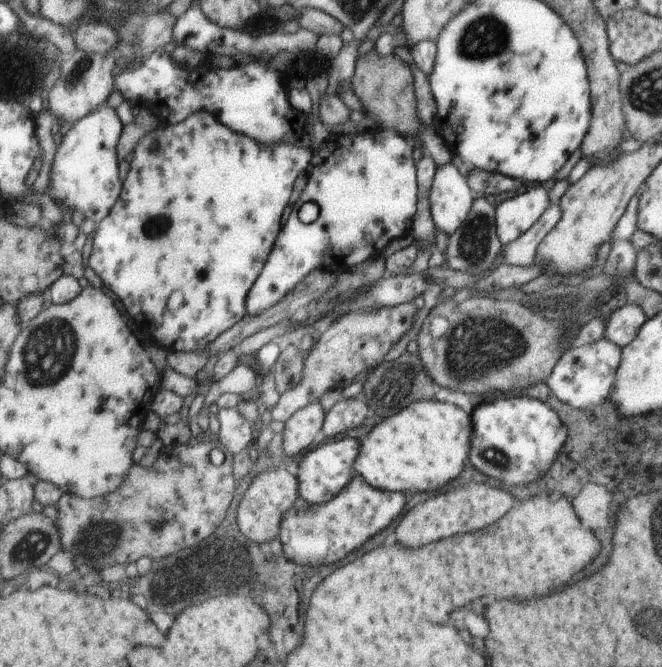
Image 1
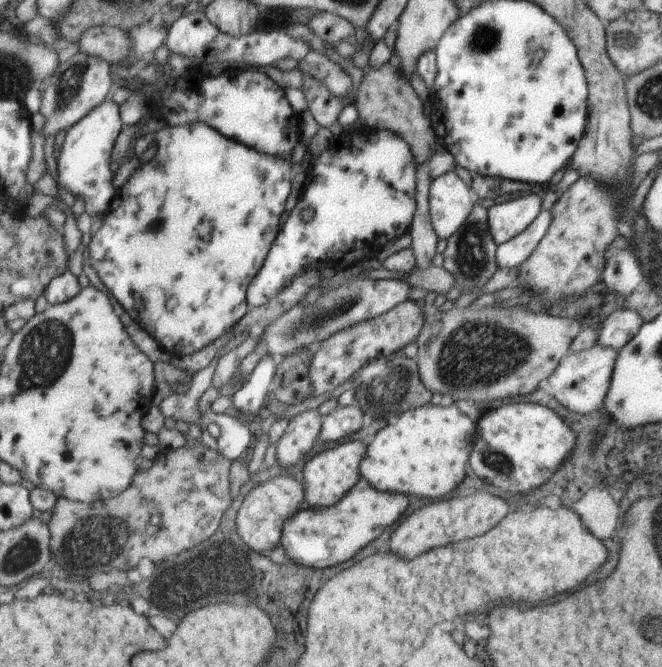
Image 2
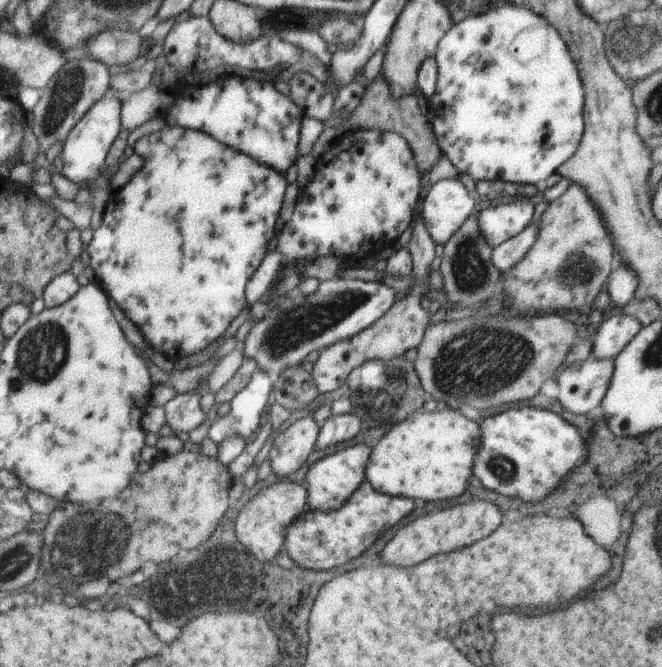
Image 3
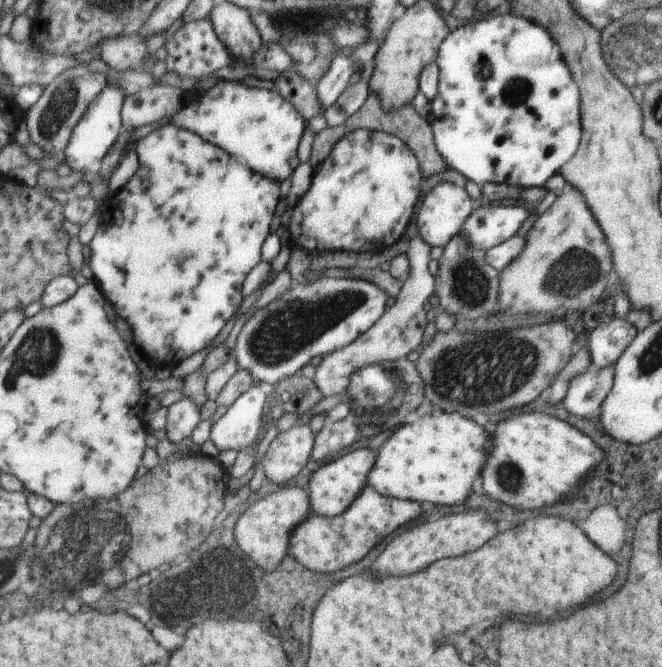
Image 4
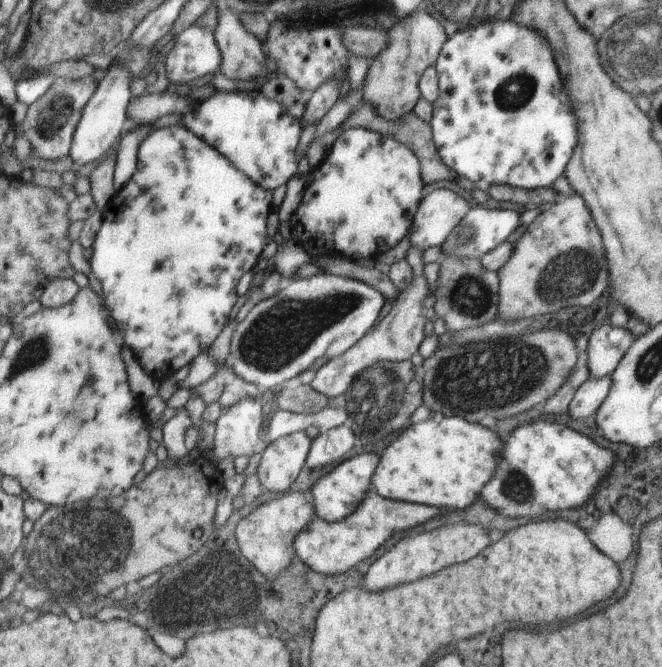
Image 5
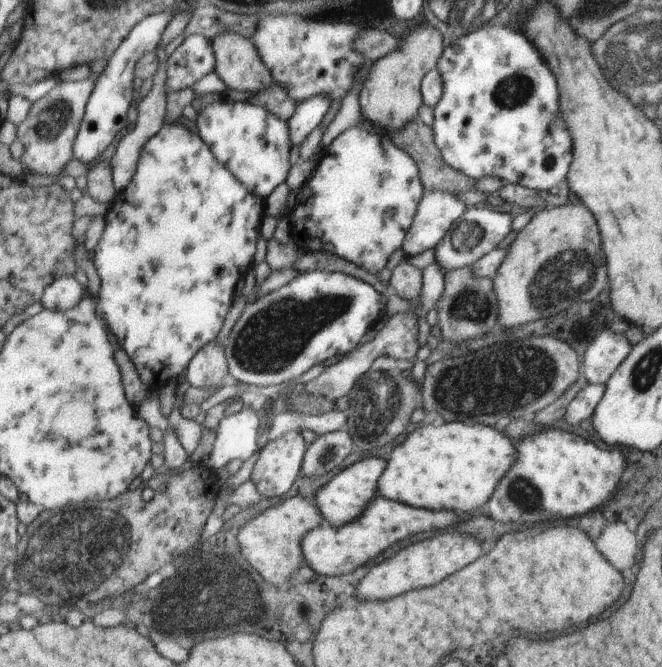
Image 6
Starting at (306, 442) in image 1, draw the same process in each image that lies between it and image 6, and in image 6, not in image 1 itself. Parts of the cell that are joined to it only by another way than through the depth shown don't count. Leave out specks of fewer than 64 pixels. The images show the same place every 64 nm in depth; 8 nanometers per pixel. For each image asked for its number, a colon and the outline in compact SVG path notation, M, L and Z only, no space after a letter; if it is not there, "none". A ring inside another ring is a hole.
2: M307 410L295 418L289 420L285 426L285 432L277 440L277 468L287 470L289 466L297 464L305 452L311 450L311 446L317 442L321 432L323 418L317 414L317 410Z
3: M305 416L275 436L267 460L277 478L285 478L305 464L311 450L315 450L319 430L321 428L317 428L313 416Z
4: M299 426L273 438L259 464L267 482L285 486L287 480L297 476L297 472L309 462L313 442L315 434L309 430L309 426Z
5: M305 432L287 434L267 444L261 452L257 464L257 480L261 482L263 492L287 492L289 484L297 478L299 470L305 466L307 452L311 442Z
6: M287 432L267 442L255 452L257 460L251 470L251 482L261 498L287 496L285 492L295 482L303 464L305 444L299 432Z

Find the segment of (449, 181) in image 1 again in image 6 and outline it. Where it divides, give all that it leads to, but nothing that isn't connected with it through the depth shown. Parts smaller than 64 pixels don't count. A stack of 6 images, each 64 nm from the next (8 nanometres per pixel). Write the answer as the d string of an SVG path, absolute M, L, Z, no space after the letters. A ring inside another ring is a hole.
M433 192L423 196L419 214L415 216L415 224L407 232L407 240L403 244L403 258L411 260L413 256L435 248L443 236L457 224L463 216L463 204L449 192Z

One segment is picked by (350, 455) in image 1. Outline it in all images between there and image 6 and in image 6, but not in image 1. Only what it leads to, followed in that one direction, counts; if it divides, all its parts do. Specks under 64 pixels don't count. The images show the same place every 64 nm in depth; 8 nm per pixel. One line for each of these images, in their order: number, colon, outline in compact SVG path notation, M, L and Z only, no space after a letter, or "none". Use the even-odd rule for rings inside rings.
2: M343 442L331 450L325 450L313 456L303 468L303 484L305 484L305 498L309 508L331 508L343 500L343 496L357 486L361 472L361 460L367 454L367 444L363 442Z
3: M357 444L357 446L349 446L345 450L339 450L319 462L315 462L307 474L305 474L305 484L307 484L307 500L309 506L313 508L313 512L337 512L339 508L343 508L343 504L351 498L351 494L363 484L365 480L365 472L367 472L367 462L371 458L371 448Z
4: M355 450L355 452L349 452L329 464L321 466L317 472L313 472L307 488L311 492L311 504L313 504L315 514L323 516L323 518L335 518L335 516L341 516L343 512L347 512L347 508L357 500L357 496L367 486L367 476L373 470L375 462L377 462L375 452Z
5: M359 454L359 456L353 456L351 460L339 464L335 470L331 470L327 476L323 476L319 482L315 482L315 486L311 488L311 496L315 500L319 518L325 522L341 522L341 520L353 516L371 488L371 478L373 478L379 462L381 462L381 458L377 454Z
6: M377 456L363 458L363 460L355 462L353 466L345 468L343 472L337 472L337 476L331 482L321 486L315 492L315 504L319 504L319 512L325 518L325 522L335 528L353 524L369 508L373 498L379 496L377 494L379 492L379 478L383 476L385 468L387 468L387 462L383 458L377 458Z

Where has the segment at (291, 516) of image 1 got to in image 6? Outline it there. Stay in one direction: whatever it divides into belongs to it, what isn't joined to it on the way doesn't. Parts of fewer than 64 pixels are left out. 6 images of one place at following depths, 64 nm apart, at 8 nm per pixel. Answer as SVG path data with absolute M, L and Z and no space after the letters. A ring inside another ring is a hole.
M375 496L369 508L353 522L341 528L335 528L331 524L321 524L319 528L307 532L303 538L301 550L305 556L305 562L311 570L315 570L317 576L343 576L353 574L361 568L361 564L375 558L379 552L389 548L391 544L405 540L411 534L419 532L431 532L431 530L445 530L453 528L459 522L463 522L461 514L457 512L433 512L433 510L421 510L413 508L401 502L391 502L387 498Z

